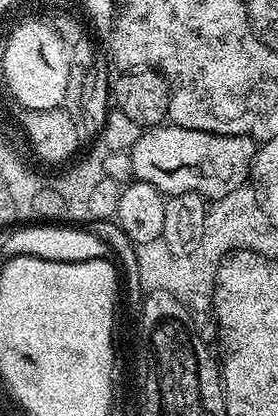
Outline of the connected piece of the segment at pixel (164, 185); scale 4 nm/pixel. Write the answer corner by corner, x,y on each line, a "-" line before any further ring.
172,124
142,129
139,140
127,151
129,167
138,182
151,184
156,190
170,194
199,194
216,200
244,187
250,181
253,157
259,143
256,138
212,134

